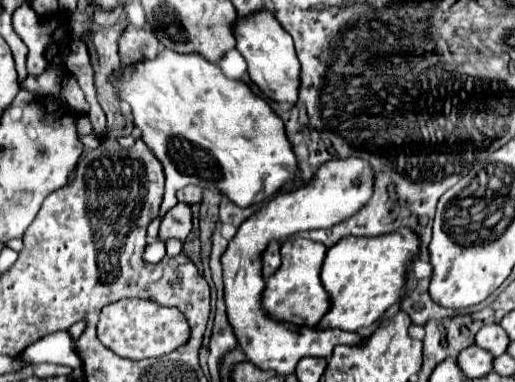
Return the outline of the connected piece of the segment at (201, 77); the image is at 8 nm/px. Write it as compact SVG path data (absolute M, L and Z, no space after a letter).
M163 50L163 54L155 60L135 64L131 68L131 78L119 74L111 78L111 84L115 84L119 98L129 102L135 126L141 130L141 138L161 160L165 170L167 184L161 212L147 228L147 236L151 240L157 238L159 224L163 216L177 204L175 192L183 186L195 184L207 188L217 184L217 190L225 198L229 198L241 208L247 208L271 198L283 186L285 180L295 178L299 172L291 142L285 134L285 126L281 118L271 110L267 100L255 96L245 82L227 78L215 64L203 60L203 56L199 54L177 54L173 50Z

